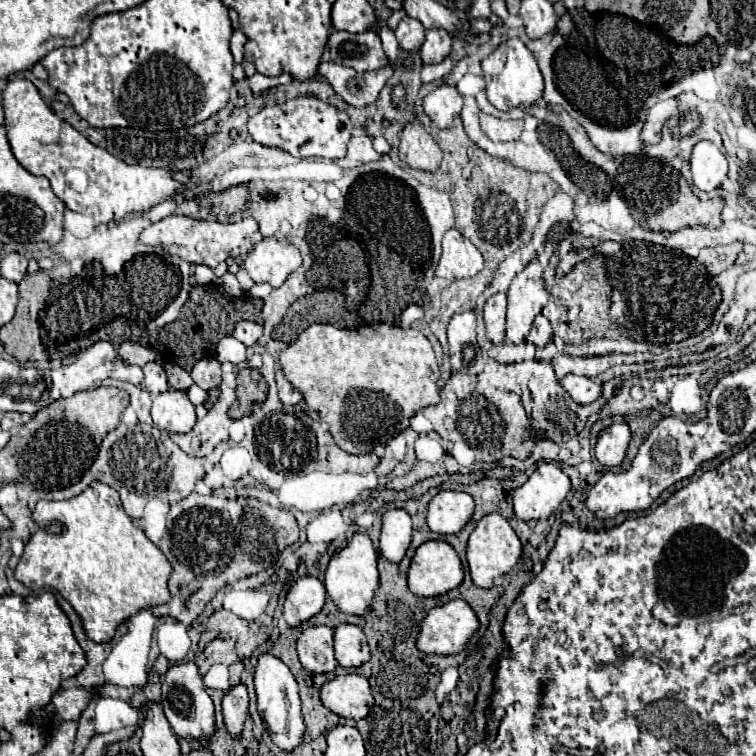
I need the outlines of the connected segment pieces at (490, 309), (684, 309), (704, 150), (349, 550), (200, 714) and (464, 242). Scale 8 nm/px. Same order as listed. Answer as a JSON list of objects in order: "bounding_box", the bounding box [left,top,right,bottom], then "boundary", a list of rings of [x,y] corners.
[{"bounding_box":[483,293,507,345],"boundary":[[[495,293],[487,299],[483,307],[483,319],[485,319],[485,331],[487,339],[497,345],[505,339],[505,309],[507,309],[507,297],[505,293]]]},{"bounding_box":[557,241,723,345],"boundary":[[[603,241],[595,247],[571,249],[561,257],[557,275],[567,275],[577,263],[595,255],[605,259],[607,279],[611,285],[611,321],[619,325],[629,339],[649,341],[655,345],[679,343],[705,331],[713,323],[713,313],[721,305],[723,297],[721,289],[711,283],[711,275],[701,261],[647,241]]]},{"bounding_box":[691,141,727,191],"boundary":[[[699,141],[693,147],[691,173],[695,187],[701,191],[713,191],[721,187],[727,177],[727,159],[711,141]]]},{"bounding_box":[325,533,379,615],"boundary":[[[355,533],[347,539],[347,545],[337,551],[327,567],[325,573],[325,589],[327,595],[333,599],[339,611],[349,615],[365,615],[371,611],[371,599],[379,589],[379,573],[377,573],[377,551],[365,533]]]},{"bounding_box":[161,663,215,741],"boundary":[[[177,663],[173,665],[163,679],[163,701],[161,707],[165,711],[165,717],[173,731],[179,737],[185,739],[197,739],[197,741],[211,741],[215,733],[215,709],[213,701],[205,691],[203,677],[199,675],[199,669],[195,663]]]},{"bounding_box":[435,229,483,279],"boundary":[[[449,229],[443,237],[443,255],[435,275],[445,279],[465,279],[477,275],[481,269],[483,269],[481,251],[457,229]]]}]

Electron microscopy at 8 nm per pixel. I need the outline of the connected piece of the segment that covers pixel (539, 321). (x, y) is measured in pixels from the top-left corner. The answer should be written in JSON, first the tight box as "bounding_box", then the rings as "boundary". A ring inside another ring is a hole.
{"bounding_box":[527,315,553,347],"boundary":[[[537,315],[533,321],[533,327],[531,327],[531,333],[527,335],[527,341],[537,347],[545,347],[551,339],[553,339],[551,323],[543,315]]]}

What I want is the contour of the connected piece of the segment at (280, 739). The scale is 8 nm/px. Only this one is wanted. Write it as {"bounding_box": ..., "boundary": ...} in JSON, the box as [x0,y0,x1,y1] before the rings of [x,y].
{"bounding_box":[255,653,305,751],"boundary":[[[265,653],[259,657],[259,663],[255,667],[255,691],[257,691],[257,709],[259,715],[273,739],[273,743],[283,749],[283,751],[293,751],[301,741],[303,741],[303,733],[305,733],[305,721],[301,715],[301,699],[297,693],[297,681],[291,675],[289,667]]]}

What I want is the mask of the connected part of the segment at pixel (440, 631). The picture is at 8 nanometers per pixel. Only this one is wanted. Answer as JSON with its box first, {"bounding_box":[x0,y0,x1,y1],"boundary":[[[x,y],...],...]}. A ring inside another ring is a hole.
{"bounding_box":[417,599,477,655],"boundary":[[[453,599],[427,613],[421,623],[417,649],[431,655],[457,655],[469,645],[477,629],[475,611],[463,599]]]}

